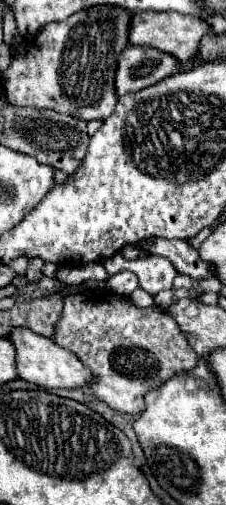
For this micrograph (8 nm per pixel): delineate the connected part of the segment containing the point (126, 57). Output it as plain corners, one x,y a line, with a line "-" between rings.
130,45
118,59
116,93
126,95
158,83
180,71
180,61
154,47

